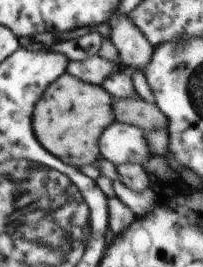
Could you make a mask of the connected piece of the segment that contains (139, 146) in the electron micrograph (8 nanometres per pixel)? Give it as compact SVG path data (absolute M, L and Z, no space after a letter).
M111 122L98 141L100 157L111 162L116 168L120 165L133 163L143 167L153 156L147 148L145 132L137 126Z

